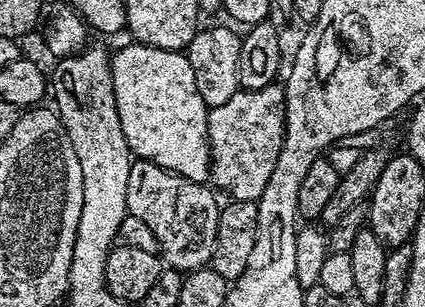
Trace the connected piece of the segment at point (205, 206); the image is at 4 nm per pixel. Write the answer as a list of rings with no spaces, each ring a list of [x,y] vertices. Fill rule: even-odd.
[[[138,159],[130,164],[126,190],[127,212],[148,225],[159,241],[165,266],[175,267],[178,273],[195,271],[197,267],[205,267],[213,260],[220,210],[217,197],[206,183],[193,183],[146,159]]]

